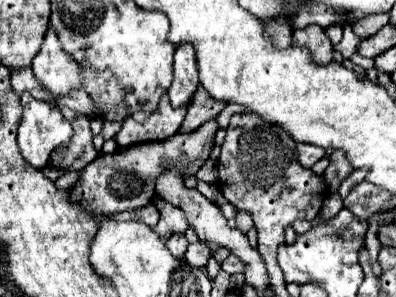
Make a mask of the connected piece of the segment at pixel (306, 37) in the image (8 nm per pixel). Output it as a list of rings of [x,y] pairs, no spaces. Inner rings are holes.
[[[316,24],[306,26],[302,30],[294,30],[292,44],[308,48],[308,52],[312,56],[312,62],[316,62],[316,64],[332,62],[332,52],[334,52],[332,42],[324,34],[324,30],[320,26],[316,26]]]

